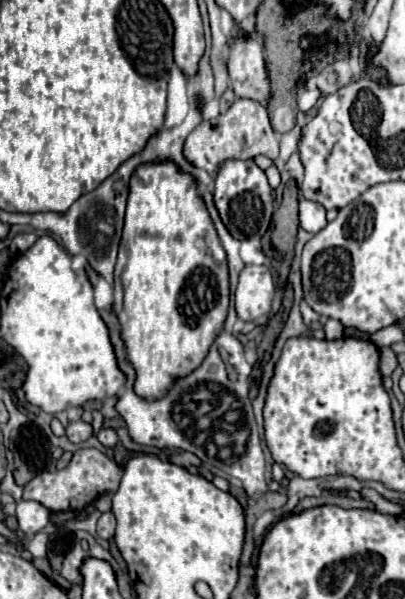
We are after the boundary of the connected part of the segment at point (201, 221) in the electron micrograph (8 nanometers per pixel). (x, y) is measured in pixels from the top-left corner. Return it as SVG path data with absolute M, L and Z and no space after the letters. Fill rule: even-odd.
M157 160L157 162L145 162L139 164L131 176L129 182L129 198L127 198L127 212L125 212L125 228L123 228L123 236L121 236L121 244L119 244L119 256L117 256L117 264L115 264L115 302L113 308L117 312L119 324L121 324L121 336L125 340L127 346L127 356L131 360L131 364L137 370L137 380L135 380L135 392L145 398L145 400L155 400L165 396L167 388L171 386L171 382L177 376L185 376L189 374L193 368L197 368L203 358L207 356L209 346L213 344L213 340L217 338L225 316L227 316L227 306L229 306L229 274L227 274L227 258L225 258L225 250L219 242L219 236L215 232L213 220L207 212L207 206L203 202L203 198L199 196L197 190L197 180L189 174L189 172L181 172L177 168L175 162L171 160Z

